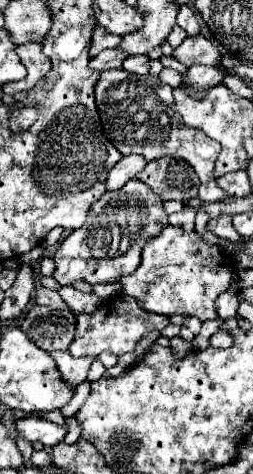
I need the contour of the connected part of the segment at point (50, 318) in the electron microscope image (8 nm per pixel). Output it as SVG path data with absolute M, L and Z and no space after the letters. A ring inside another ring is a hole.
M33 306L23 322L23 332L43 350L69 350L75 338L77 316L69 310L53 310L47 306Z

